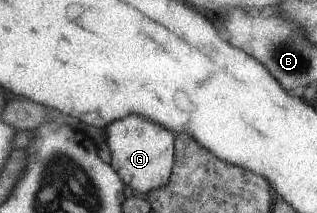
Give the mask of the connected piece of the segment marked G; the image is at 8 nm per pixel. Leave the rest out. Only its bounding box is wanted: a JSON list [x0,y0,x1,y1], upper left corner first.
[103,115,175,194]

